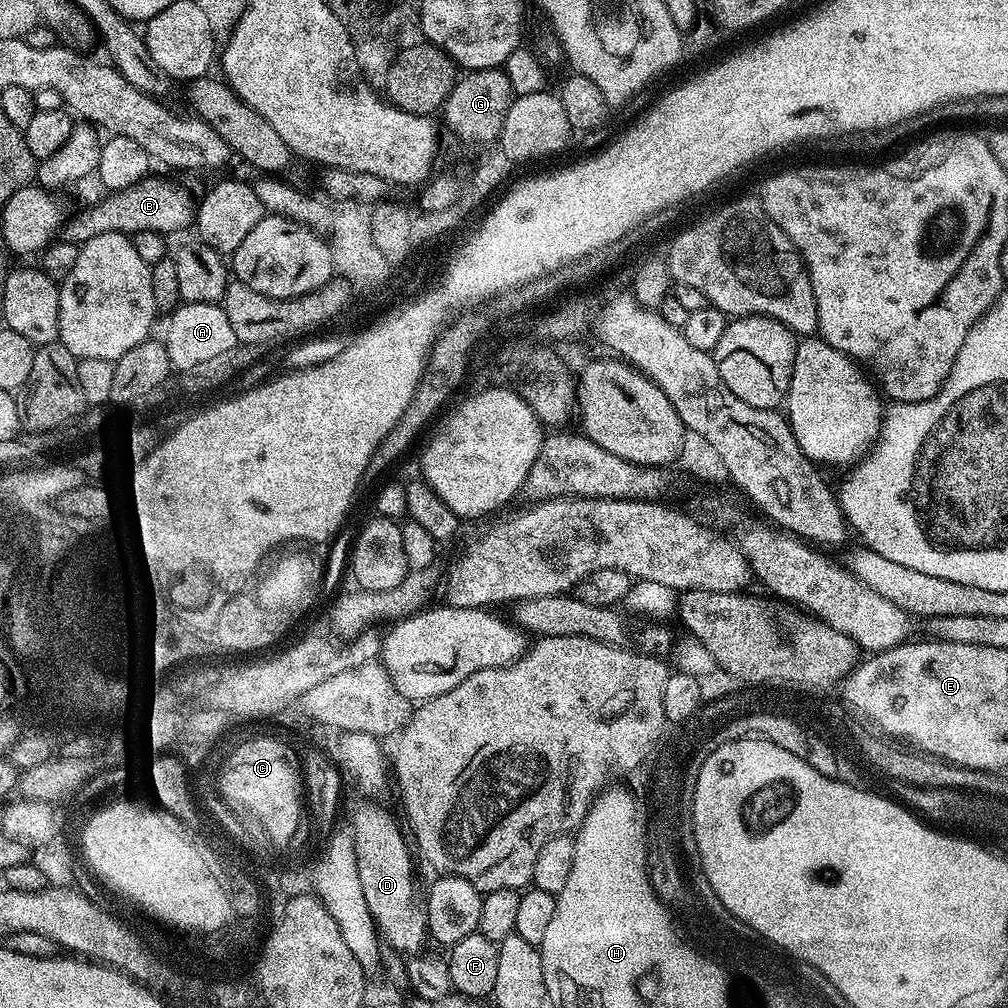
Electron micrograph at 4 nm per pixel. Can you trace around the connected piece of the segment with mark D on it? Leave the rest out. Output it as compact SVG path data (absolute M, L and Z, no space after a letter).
M384 808L378 812L359 812L356 831L360 841L358 882L362 882L362 898L366 898L377 931L383 941L398 952L423 953L424 943L430 940L428 914L421 897L420 900L416 897L416 872L412 869L414 852L409 841L406 836L404 841L403 834Z

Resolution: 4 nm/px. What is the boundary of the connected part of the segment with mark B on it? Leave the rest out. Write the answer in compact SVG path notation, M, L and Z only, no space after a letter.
M147 176L138 183L122 191L113 191L106 198L94 205L87 213L72 215L61 229L61 240L70 244L85 244L90 238L104 233L123 232L135 234L142 230L154 230L171 234L193 223L195 215L194 198L189 192L176 185L168 184L162 178Z

